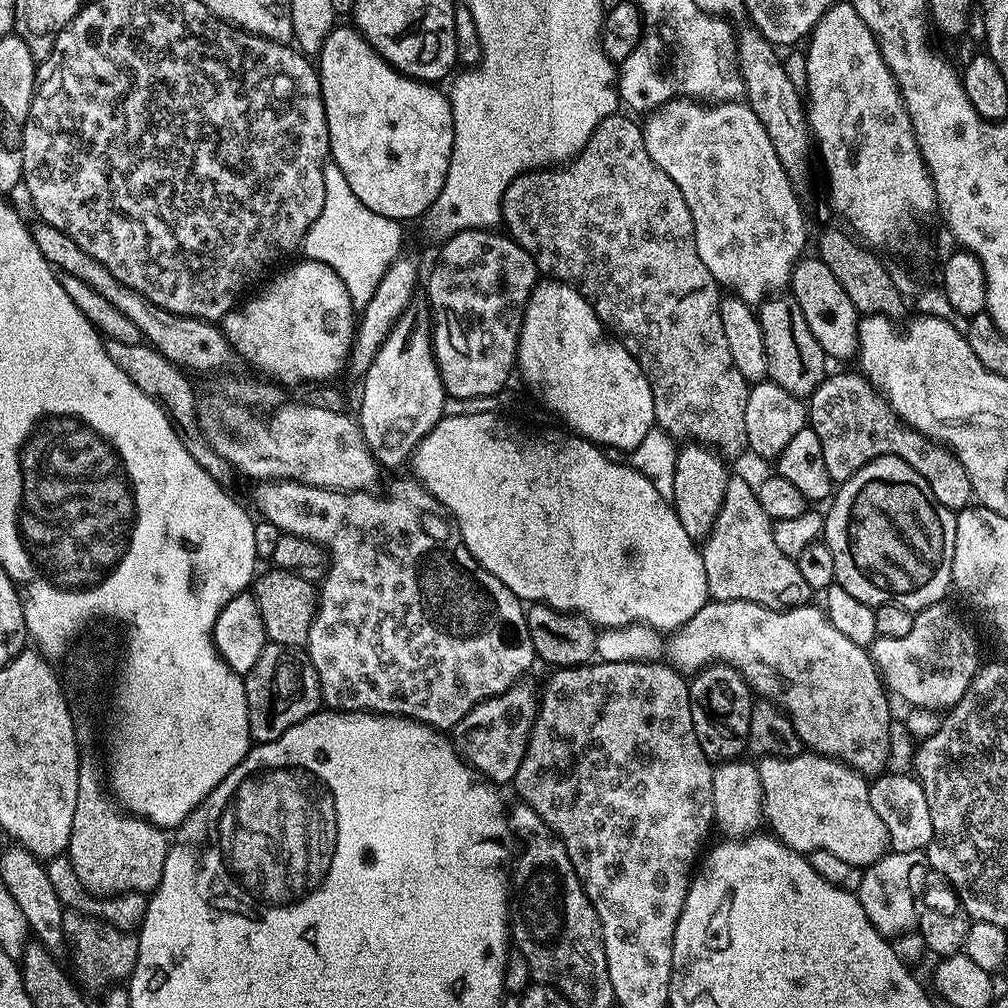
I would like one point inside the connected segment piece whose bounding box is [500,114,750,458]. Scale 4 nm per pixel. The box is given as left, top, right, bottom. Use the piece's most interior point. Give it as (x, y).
(609, 222)

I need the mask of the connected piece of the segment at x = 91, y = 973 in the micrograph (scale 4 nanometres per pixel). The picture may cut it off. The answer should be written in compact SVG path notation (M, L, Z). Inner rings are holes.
M65 911L64 943L66 953L68 952L69 958L72 959L71 971L74 976L76 971L75 979L85 989L88 987L107 990L127 981L138 962L138 939L133 933L122 932L81 912Z

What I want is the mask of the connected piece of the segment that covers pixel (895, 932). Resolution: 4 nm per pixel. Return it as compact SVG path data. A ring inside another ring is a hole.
M889 851L875 864L864 869L864 877L860 883L860 905L866 910L872 925L880 931L881 936L893 938L900 936L904 928L915 929L918 924L918 896L912 893L912 867L923 865L926 856L924 852L894 852Z

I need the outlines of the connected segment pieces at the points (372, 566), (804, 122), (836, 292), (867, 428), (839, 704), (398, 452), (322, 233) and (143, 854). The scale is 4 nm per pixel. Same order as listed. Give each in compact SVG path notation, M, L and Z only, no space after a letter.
M297 480L260 482L255 485L256 508L260 511L259 515L278 526L281 533L315 540L324 545L330 555L328 572L318 588L316 617L312 620L306 645L306 655L318 674L323 703L337 712L378 712L386 716L406 716L409 720L419 720L421 724L428 724L437 730L452 730L475 704L492 696L500 696L517 683L523 677L520 675L532 663L537 663L538 657L530 642L528 613L520 597L498 582L494 574L487 572L472 557L470 550L466 550L460 541L460 533L454 530L449 517L439 511L432 512L432 508L437 507L434 497L419 483L411 483L398 485L392 496L384 497L372 496L376 494L371 491L338 492L335 488L319 488L300 484Z
M747 26L748 28L744 28L739 30L738 35L735 37L736 39L736 62L740 70L740 77L744 79L744 96L746 97L746 103L748 107L754 110L754 114L760 119L761 122L764 123L764 129L766 130L766 134L770 134L770 142L774 142L774 154L778 154L778 162L782 162L782 166L786 170L786 174L788 175L788 180L792 184L792 187L797 190L803 190L804 187L808 184L808 155L813 155L814 152L814 137L808 126L808 113L806 111L805 101L802 99L802 92L796 89L796 84L792 81L792 76L787 72L786 69L780 65L780 56L777 49L773 46L773 44L767 40L765 36L763 36L759 30L754 26Z
M812 254L809 260L797 260L792 266L791 288L791 299L796 300L802 314L806 314L806 326L810 326L810 334L818 338L818 346L822 346L825 357L848 360L852 356L853 359L860 351L861 317L846 290L842 290L838 278L834 278L830 266L826 266L826 262L822 262L816 254Z
M859 371L856 372L829 375L812 391L806 404L808 424L814 430L814 434L818 434L818 442L822 442L822 459L826 462L826 470L830 473L830 478L834 482L843 482L849 480L858 470L862 470L862 466L866 466L871 460L877 460L879 456L897 456L906 461L910 467L916 468L918 474L922 474L922 478L926 478L930 490L934 490L934 498L938 498L942 506L953 510L969 507L974 496L970 474L966 474L966 466L962 466L955 452L930 436L920 435L916 429L905 424L899 414L892 409L887 395L867 376Z
M712 600L669 635L672 637L668 640L667 663L681 674L695 674L709 664L730 665L740 672L757 697L782 709L805 749L839 760L865 778L875 778L889 767L891 754L890 726L894 713L888 709L885 681L869 649L850 642L846 634L834 630L819 607L812 607L779 612L745 600Z
M413 298L405 306L362 381L364 401L358 423L364 429L364 441L385 469L396 468L409 459L420 439L445 415L446 393L432 351L432 314L427 299Z
M331 162L324 166L326 202L322 214L304 236L302 252L307 259L329 264L345 283L356 310L363 310L378 289L383 275L401 255L400 243L404 240L401 221L374 214L370 206L362 206L350 190L350 182L342 178L342 170Z
M88 766L81 767L74 826L70 830L66 853L74 866L74 874L78 874L78 878L82 878L82 886L96 896L119 896L129 892L151 894L156 891L158 882L162 882L162 870L170 847L169 833L149 820L125 814L106 792L105 796L100 789L99 778Z

